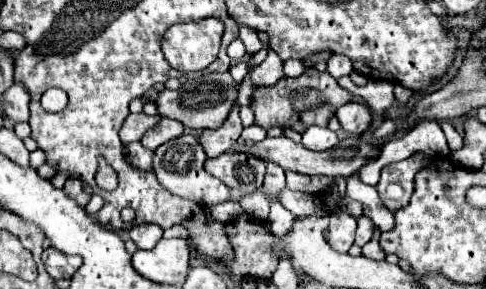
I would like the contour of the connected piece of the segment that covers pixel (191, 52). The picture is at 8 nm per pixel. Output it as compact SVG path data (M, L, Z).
M217 19L179 23L169 27L163 37L163 53L177 71L201 71L218 56L224 25Z

